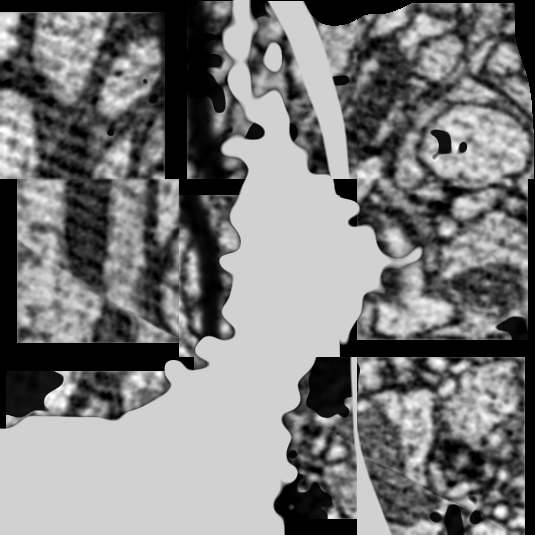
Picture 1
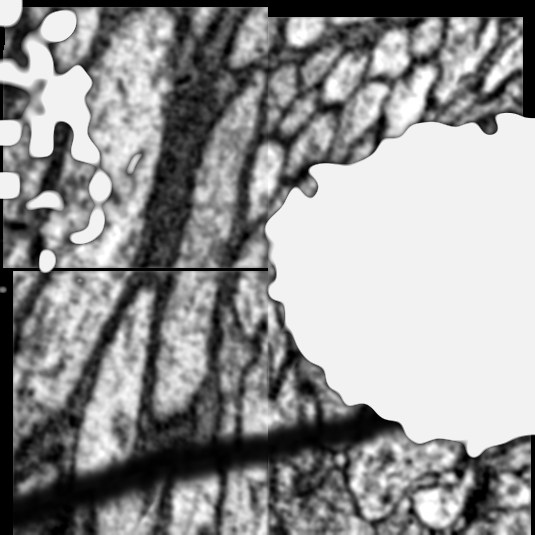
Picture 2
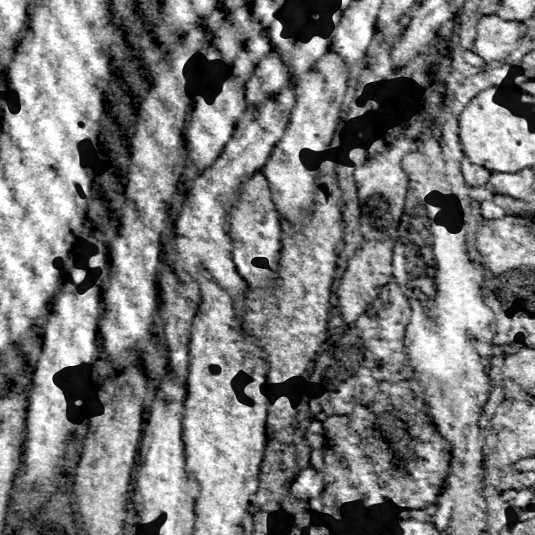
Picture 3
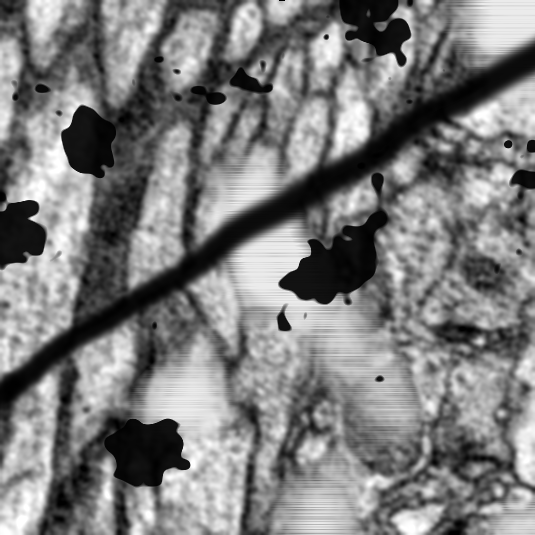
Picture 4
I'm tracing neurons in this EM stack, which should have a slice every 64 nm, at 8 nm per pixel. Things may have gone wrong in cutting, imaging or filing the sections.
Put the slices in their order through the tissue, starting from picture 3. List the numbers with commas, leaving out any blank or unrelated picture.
3, 2, 1, 4

